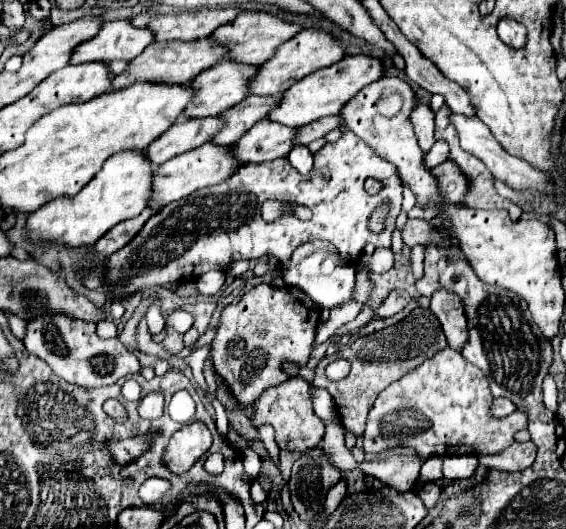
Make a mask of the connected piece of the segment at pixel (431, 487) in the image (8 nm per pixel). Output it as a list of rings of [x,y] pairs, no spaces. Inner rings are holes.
[[[427,482],[423,484],[423,488],[419,488],[419,498],[427,508],[435,508],[435,504],[439,502],[439,494],[441,494],[441,486],[437,482]]]

